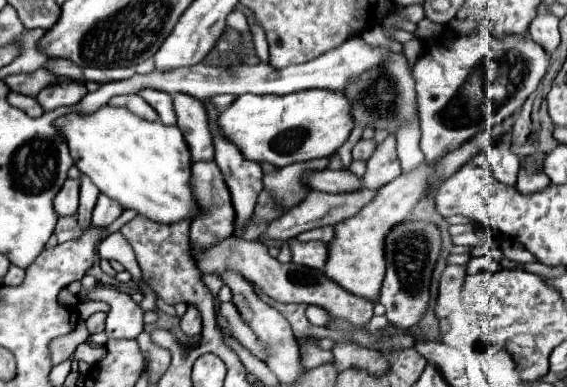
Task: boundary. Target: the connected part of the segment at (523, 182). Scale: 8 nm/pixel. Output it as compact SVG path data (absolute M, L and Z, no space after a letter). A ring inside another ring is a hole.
M520 169L520 173L518 173L518 185L516 185L516 189L518 189L522 195L538 193L538 191L544 191L546 187L550 187L548 175L542 175L542 173L522 175L522 173L524 173L524 169Z

